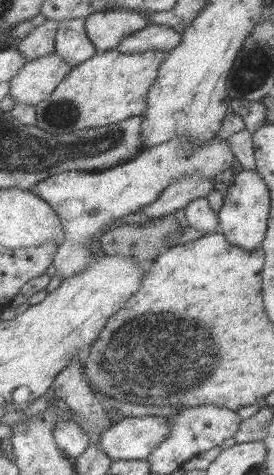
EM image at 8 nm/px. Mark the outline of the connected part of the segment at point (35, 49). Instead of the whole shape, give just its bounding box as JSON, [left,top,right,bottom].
[17,20,59,62]

